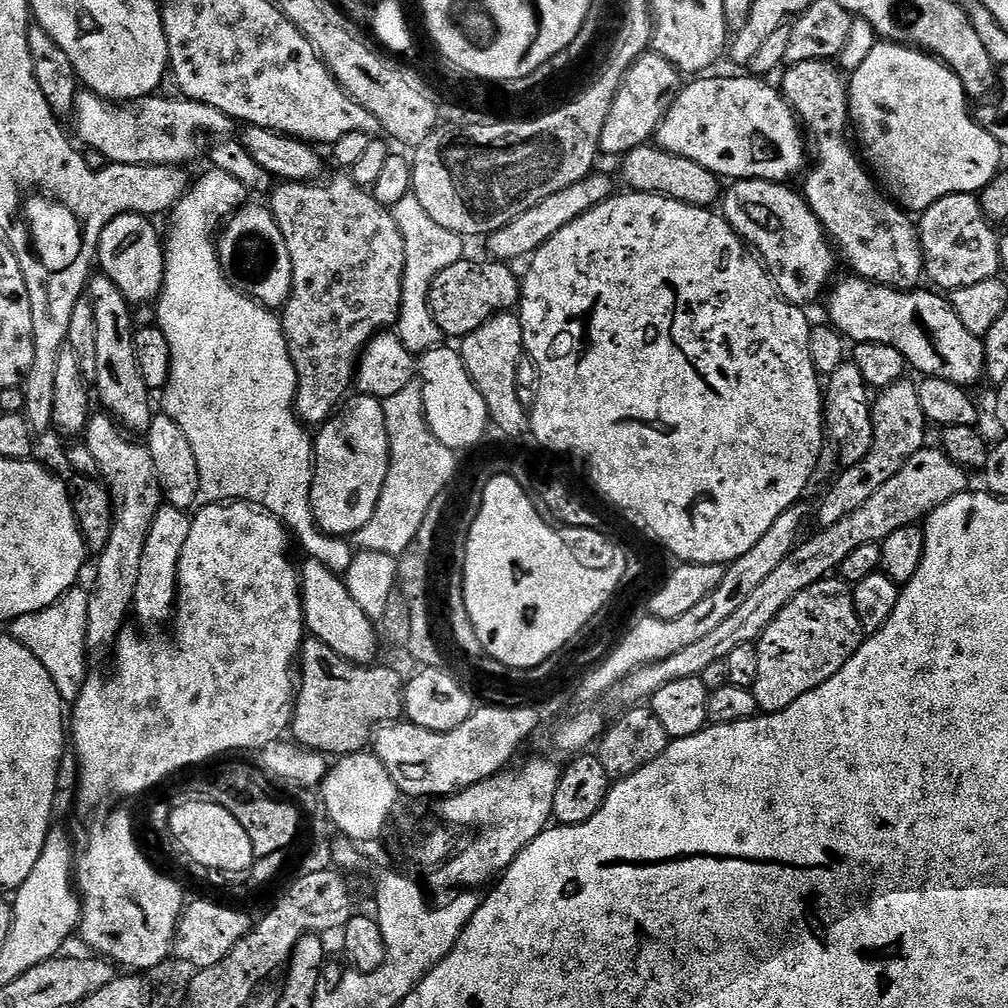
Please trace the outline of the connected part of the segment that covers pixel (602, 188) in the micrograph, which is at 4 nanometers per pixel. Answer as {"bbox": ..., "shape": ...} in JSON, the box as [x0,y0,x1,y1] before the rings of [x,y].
{"bbox":[486,170,613,262],"shape":[[[600,170],[593,171],[584,180],[574,182],[574,186],[566,186],[566,190],[558,190],[558,194],[550,194],[550,198],[542,198],[542,202],[538,202],[538,206],[530,206],[530,210],[526,210],[526,214],[518,214],[518,218],[514,218],[514,222],[510,222],[502,230],[493,232],[486,240],[489,252],[487,255],[496,262],[513,262],[512,260],[520,259],[523,261],[538,251],[547,240],[554,238],[554,234],[558,234],[558,230],[562,230],[562,226],[574,222],[594,206],[606,202],[613,194],[611,178],[603,176]]]}

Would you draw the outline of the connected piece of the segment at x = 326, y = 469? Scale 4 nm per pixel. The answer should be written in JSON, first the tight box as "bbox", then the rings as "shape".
{"bbox":[310,394,390,538],"shape":[[[352,394],[345,399],[342,407],[319,425],[314,436],[314,455],[312,458],[312,485],[310,486],[310,506],[316,525],[326,534],[341,538],[352,538],[370,518],[382,498],[382,486],[388,473],[390,442],[386,430],[386,414],[381,401],[375,396]]]}

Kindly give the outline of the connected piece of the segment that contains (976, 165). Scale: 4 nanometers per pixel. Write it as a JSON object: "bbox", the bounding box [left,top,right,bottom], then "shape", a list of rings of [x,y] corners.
{"bbox":[846,42,1002,214],"shape":[[[876,42],[873,49],[870,50],[870,54],[866,55],[866,60],[851,73],[846,87],[848,89],[848,114],[850,124],[854,129],[854,136],[856,132],[857,138],[860,139],[860,144],[858,143],[859,151],[862,153],[867,167],[870,169],[873,177],[878,181],[881,189],[883,189],[891,199],[895,200],[901,208],[907,210],[909,213],[922,214],[931,204],[938,202],[942,198],[946,198],[950,194],[966,194],[967,192],[979,194],[983,192],[985,186],[990,183],[991,180],[997,179],[999,172],[996,171],[1000,168],[1000,152],[1002,152],[1002,146],[989,132],[985,132],[982,125],[977,122],[975,115],[970,111],[970,108],[968,112],[970,97],[968,93],[964,91],[964,84],[954,75],[951,68],[949,68],[944,61],[936,59],[935,56],[921,49],[906,44]]]}

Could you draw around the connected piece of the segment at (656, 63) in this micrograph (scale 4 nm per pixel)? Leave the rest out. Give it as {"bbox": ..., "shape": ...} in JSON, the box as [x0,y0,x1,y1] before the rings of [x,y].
{"bbox":[599,50,682,157],"shape":[[[648,50],[639,56],[635,62],[626,70],[624,80],[618,86],[617,94],[613,98],[613,104],[610,106],[608,115],[605,118],[605,125],[600,130],[600,149],[599,151],[605,156],[623,157],[624,153],[641,148],[644,144],[649,143],[655,137],[656,130],[659,128],[661,121],[664,120],[668,108],[677,92],[682,87],[681,73],[666,58]]]}

